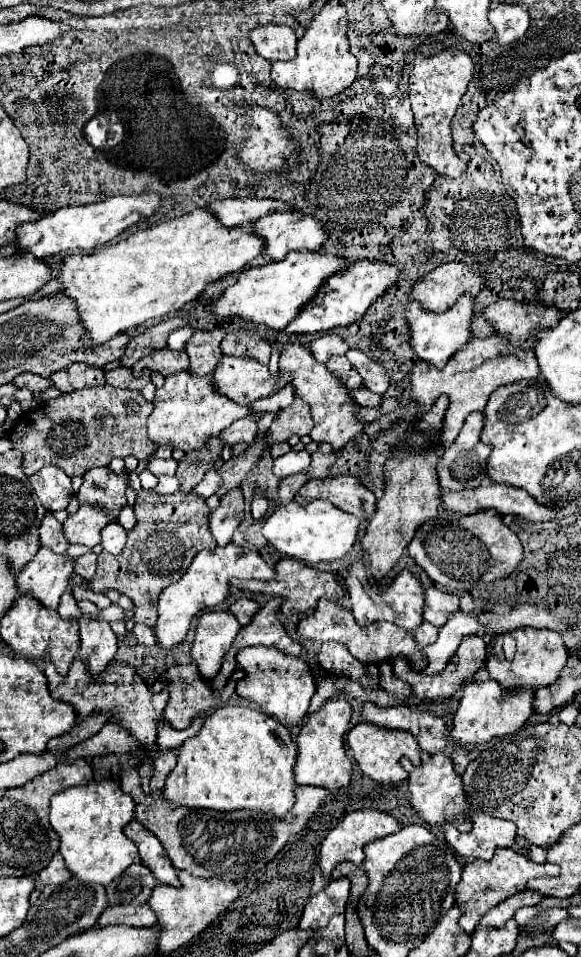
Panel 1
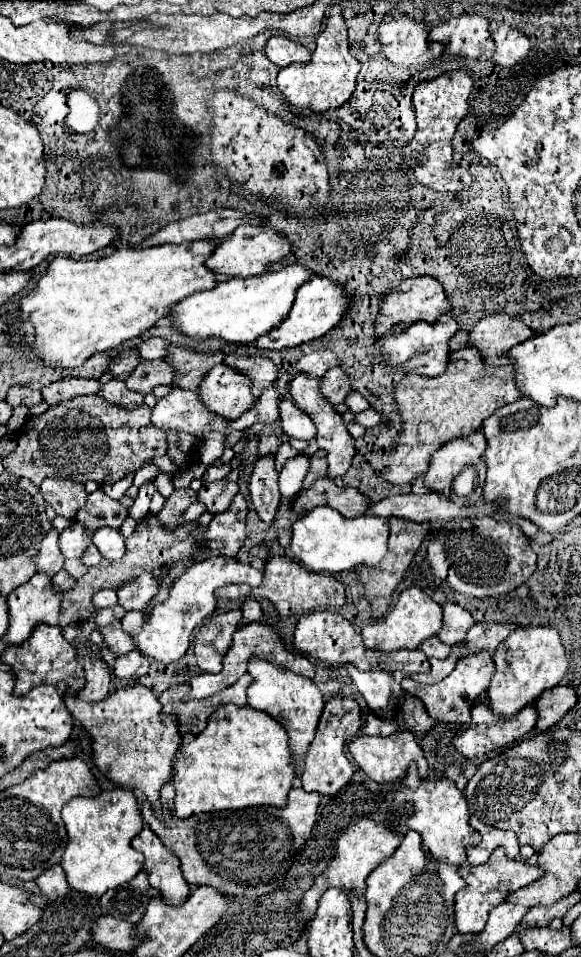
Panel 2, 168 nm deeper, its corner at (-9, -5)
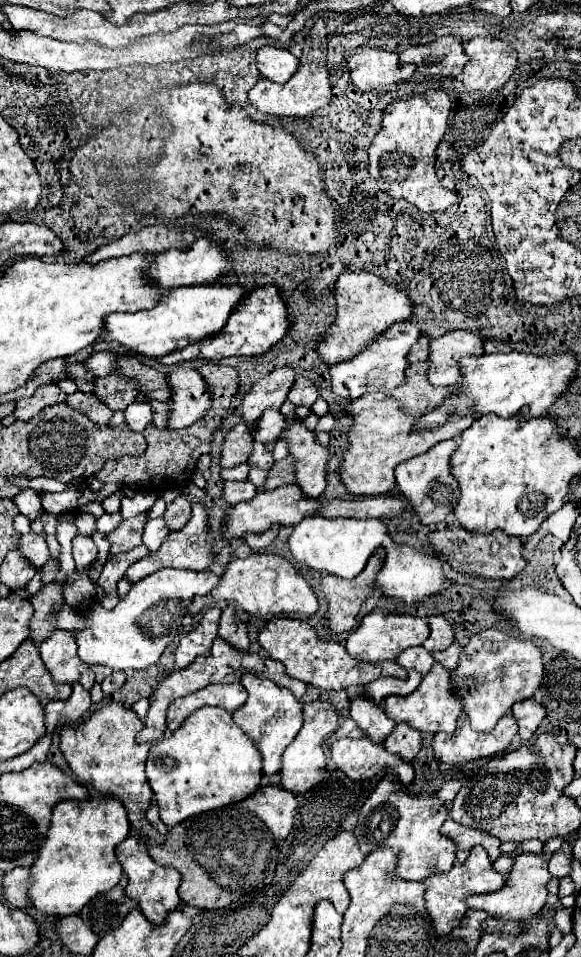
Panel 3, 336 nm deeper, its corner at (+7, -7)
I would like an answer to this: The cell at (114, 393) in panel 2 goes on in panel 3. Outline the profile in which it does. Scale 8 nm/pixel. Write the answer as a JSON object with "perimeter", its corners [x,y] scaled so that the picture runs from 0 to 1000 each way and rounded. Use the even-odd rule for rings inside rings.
{"perimeter":[[[131,409],[131,411],[124,411],[124,413],[114,415],[114,421],[124,427],[141,429],[165,444],[182,444],[186,438],[193,436],[193,429],[179,421],[172,421],[158,411],[138,411],[138,409]]]}

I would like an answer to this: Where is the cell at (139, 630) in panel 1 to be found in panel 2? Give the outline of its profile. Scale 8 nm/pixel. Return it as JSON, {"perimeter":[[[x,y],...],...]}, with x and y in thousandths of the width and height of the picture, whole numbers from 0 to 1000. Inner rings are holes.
{"perimeter":[[[227,678],[224,682],[217,684],[207,684],[196,693],[196,705],[207,707],[207,710],[234,710],[241,705],[248,705],[248,701],[255,701],[258,697],[258,691],[248,689],[248,684],[241,684],[241,680]],[[224,701],[234,701],[234,703],[220,703]]]}

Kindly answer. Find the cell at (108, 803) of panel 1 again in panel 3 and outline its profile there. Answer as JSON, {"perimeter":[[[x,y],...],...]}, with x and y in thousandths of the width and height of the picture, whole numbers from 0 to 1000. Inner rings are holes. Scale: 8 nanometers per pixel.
{"perimeter":[[[165,833],[151,837],[103,837],[93,843],[90,860],[76,883],[52,906],[48,939],[76,956],[127,956],[165,937],[193,929],[207,916],[210,906],[200,898],[200,883],[224,873],[224,860],[210,837],[193,833]]]}

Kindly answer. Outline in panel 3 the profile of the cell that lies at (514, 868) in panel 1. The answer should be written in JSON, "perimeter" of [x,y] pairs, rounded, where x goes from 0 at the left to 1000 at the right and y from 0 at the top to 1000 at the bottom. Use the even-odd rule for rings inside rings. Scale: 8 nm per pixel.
{"perimeter":[[[819,883],[819,885],[812,885],[812,889],[799,902],[781,902],[781,906],[775,910],[757,912],[757,914],[744,914],[730,923],[733,923],[733,933],[730,933],[733,952],[747,964],[747,971],[754,977],[771,977],[785,967],[792,967],[792,960],[806,952],[799,937],[819,935],[819,933],[857,931],[867,925],[867,914],[854,912],[847,908],[847,902],[836,893],[836,887]]]}

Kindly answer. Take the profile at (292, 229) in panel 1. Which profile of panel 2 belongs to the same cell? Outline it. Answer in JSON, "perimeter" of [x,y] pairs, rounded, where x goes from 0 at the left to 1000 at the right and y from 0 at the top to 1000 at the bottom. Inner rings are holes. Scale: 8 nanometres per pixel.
{"perimeter":[[[417,233],[399,248],[389,248],[379,252],[379,256],[372,258],[372,262],[365,264],[365,269],[355,273],[355,279],[361,279],[372,285],[386,285],[386,287],[413,287],[413,289],[437,289],[437,287],[451,287],[465,281],[468,275],[478,275],[482,271],[496,269],[496,262],[503,262],[503,256],[496,254],[496,250],[489,250],[489,246],[482,246],[478,241],[468,241],[468,237],[461,235],[427,235]]]}

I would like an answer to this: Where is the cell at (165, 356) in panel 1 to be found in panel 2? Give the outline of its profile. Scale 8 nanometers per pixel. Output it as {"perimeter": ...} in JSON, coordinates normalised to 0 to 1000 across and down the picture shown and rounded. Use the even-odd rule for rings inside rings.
{"perimeter":[[[262,375],[262,377],[244,377],[227,392],[220,394],[217,402],[227,409],[238,411],[262,411],[262,406],[279,400],[279,402],[296,402],[296,383],[289,383],[286,375]]]}

